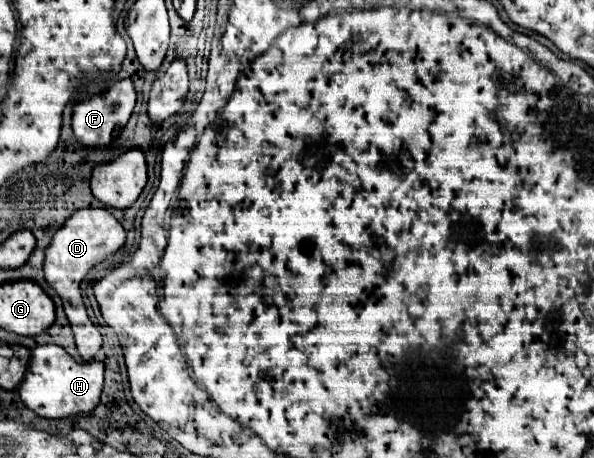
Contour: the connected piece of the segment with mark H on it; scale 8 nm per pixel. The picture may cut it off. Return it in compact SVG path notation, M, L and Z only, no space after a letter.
M47 343L31 351L29 367L23 381L17 387L17 393L21 401L39 417L61 419L77 413L91 413L91 409L95 409L95 405L99 403L101 389L103 389L101 361L77 363L63 347L55 343Z

